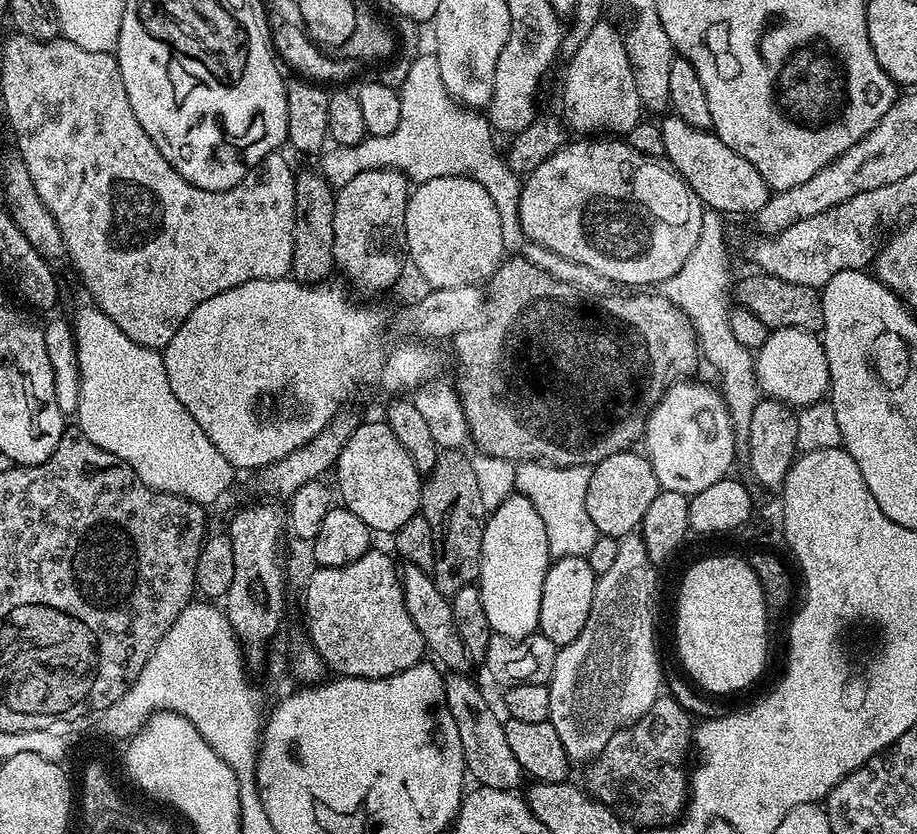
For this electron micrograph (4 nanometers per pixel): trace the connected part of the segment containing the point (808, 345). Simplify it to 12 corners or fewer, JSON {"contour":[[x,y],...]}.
{"contour":[[769,331],[754,356],[765,397],[817,404],[829,391],[821,337]]}

